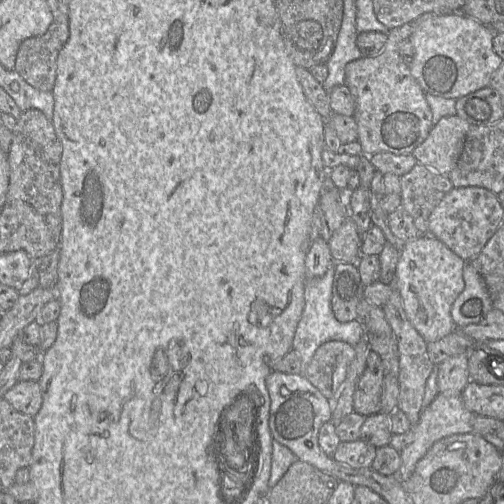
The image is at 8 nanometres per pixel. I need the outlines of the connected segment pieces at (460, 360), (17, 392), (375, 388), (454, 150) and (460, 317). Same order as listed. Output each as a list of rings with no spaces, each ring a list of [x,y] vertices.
[[[468,354],[450,357],[437,367],[439,393],[445,396],[461,396],[463,389],[470,381]]]
[[[18,381],[3,398],[17,411],[34,417],[42,405],[42,392],[37,381]]]
[[[370,350],[353,395],[353,411],[365,417],[381,411],[382,383],[385,376],[379,355]]]
[[[457,115],[445,116],[432,127],[427,138],[412,151],[412,155],[419,164],[443,176],[448,176],[460,157],[470,127],[468,122]]]
[[[470,262],[463,268],[464,290],[451,307],[456,327],[480,322],[493,308],[487,286]]]

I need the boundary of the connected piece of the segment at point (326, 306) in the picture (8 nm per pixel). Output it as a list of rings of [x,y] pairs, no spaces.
[[[333,263],[321,277],[307,277],[304,289],[305,305],[299,323],[297,325],[291,351],[294,351],[300,358],[303,369],[307,366],[317,348],[327,341],[343,341],[351,346],[355,345],[364,337],[366,330],[359,320],[350,322],[339,322],[332,311],[332,287],[335,274],[335,263]]]

